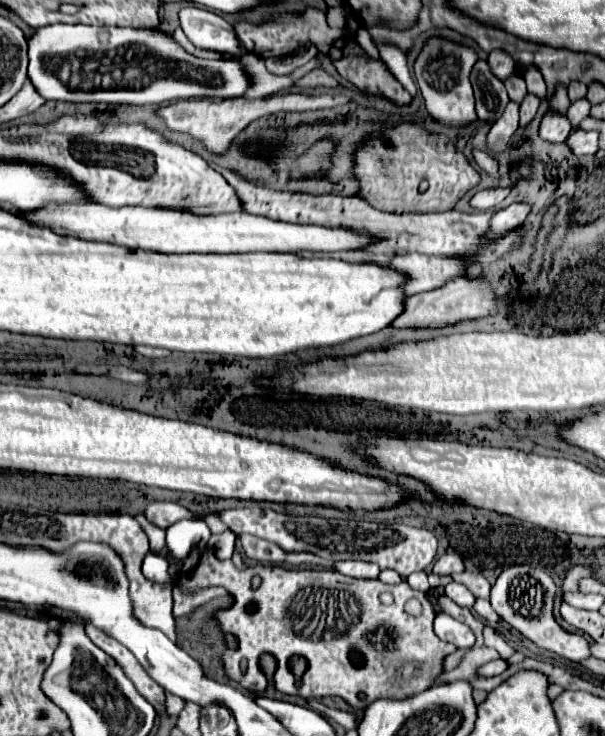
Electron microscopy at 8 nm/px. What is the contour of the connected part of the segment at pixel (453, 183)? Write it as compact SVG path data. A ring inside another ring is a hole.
M401 122L397 126L383 124L377 132L367 134L355 150L355 168L351 174L359 182L357 196L383 212L451 210L467 190L481 182L479 172L449 136L433 134L413 122ZM423 178L429 180L429 188L419 192Z

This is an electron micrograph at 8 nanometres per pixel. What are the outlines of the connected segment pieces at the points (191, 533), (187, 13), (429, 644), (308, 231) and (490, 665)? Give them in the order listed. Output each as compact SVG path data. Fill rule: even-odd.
M183 520L167 528L167 550L173 558L168 572L172 580L175 579L176 573L183 565L183 560L193 550L193 546L198 546L203 550L209 536L211 536L209 528L203 520Z
M193 4L183 6L179 12L179 20L183 32L195 46L225 52L229 56L243 54L233 26L213 10L199 8Z
M205 550L191 572L185 570L179 574L177 584L185 590L225 586L231 592L235 598L233 606L217 612L223 632L231 632L239 640L239 650L225 650L225 670L229 678L255 694L267 688L267 678L259 666L259 658L265 652L277 660L273 686L279 692L303 698L339 696L351 704L351 708L363 710L379 698L403 700L427 690L433 680L443 674L445 658L457 650L433 632L435 610L427 594L413 590L405 580L399 586L389 586L379 578L353 580L335 570L285 570L279 566L237 570L231 560L217 560L213 550ZM253 576L261 576L257 590L251 586ZM381 592L393 594L391 606L381 602ZM409 598L421 602L423 612L419 616L405 612ZM351 652L357 652L363 662L355 664ZM291 656L305 656L307 660L301 686L295 684L295 674L289 666ZM239 660L247 660L247 674L241 674Z
M99 202L69 204L69 206L47 206L45 210L25 212L29 222L49 226L57 234L69 234L95 242L111 242L129 248L143 248L155 252L341 252L341 250L363 250L379 236L355 232L351 228L325 228L315 224L291 224L271 218L263 218L247 212L231 214L191 214L187 210L163 210L163 208L139 208L123 206L111 208Z
M499 658L493 660L493 662L488 662L485 666L483 666L483 668L479 668L479 674L483 674L483 676L497 676L497 674L505 672L507 667L507 661Z

